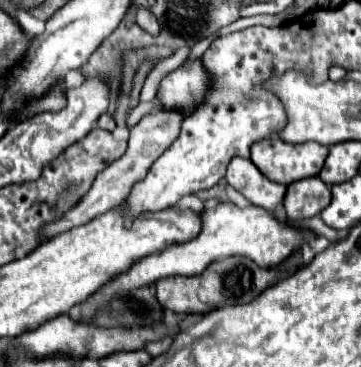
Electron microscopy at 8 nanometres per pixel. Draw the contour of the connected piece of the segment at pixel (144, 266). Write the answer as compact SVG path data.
M219 203L217 209L203 211L201 219L203 219L203 229L193 241L187 241L181 245L171 245L171 249L165 249L163 253L137 261L127 273L121 273L119 277L109 281L109 285L105 285L95 295L91 295L85 303L81 303L79 305L81 321L91 321L89 317L93 313L107 309L107 303L111 301L111 297L115 297L115 293L121 293L123 289L137 289L139 285L151 285L157 279L169 277L169 275L199 275L199 273L203 273L203 269L207 269L207 265L211 261L219 261L229 255L251 257L259 267L269 269L269 267L279 265L283 259L287 259L291 255L293 249L297 249L305 243L303 231L277 221L273 217L273 213L259 209L255 205L241 209L233 203Z

